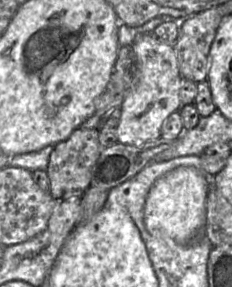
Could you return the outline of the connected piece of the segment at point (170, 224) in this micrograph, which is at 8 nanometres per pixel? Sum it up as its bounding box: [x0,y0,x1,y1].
[144,166,208,245]

